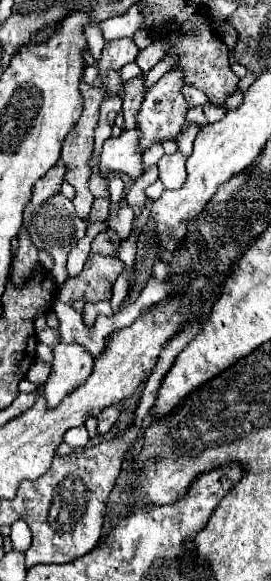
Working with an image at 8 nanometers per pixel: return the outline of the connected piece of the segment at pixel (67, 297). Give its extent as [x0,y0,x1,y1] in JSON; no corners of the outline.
[57,254,123,304]

